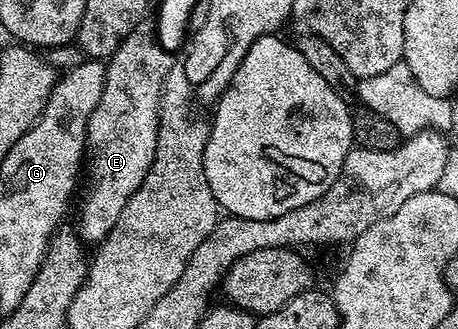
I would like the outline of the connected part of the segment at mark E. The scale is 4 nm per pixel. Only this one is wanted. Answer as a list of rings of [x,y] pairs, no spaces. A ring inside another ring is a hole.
[[[151,21],[139,22],[122,40],[118,52],[106,62],[106,84],[98,108],[90,112],[86,143],[86,182],[88,191],[80,202],[75,229],[88,244],[100,243],[114,228],[126,200],[138,192],[158,148],[160,97],[164,81],[174,69],[173,55],[163,50]]]

